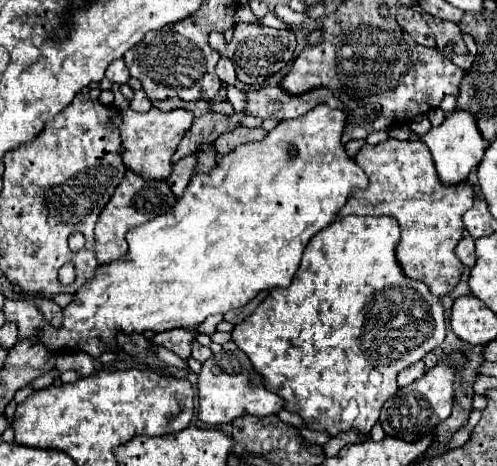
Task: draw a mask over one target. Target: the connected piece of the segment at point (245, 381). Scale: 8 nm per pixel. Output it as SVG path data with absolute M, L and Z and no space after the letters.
M241 349L221 351L211 359L207 359L199 373L197 391L199 391L199 419L209 425L229 423L235 417L241 417L247 413L265 417L265 415L279 413L285 407L283 397L279 397L277 393L265 387L263 377L255 373L249 357Z

